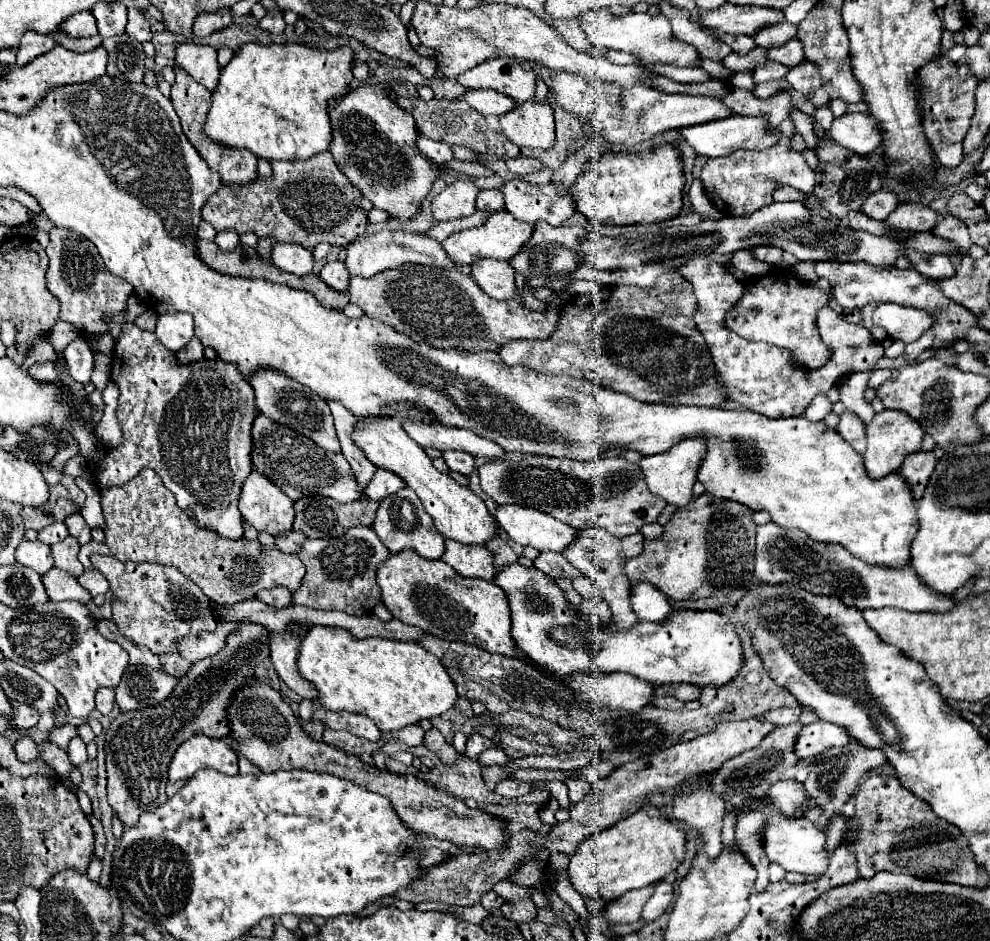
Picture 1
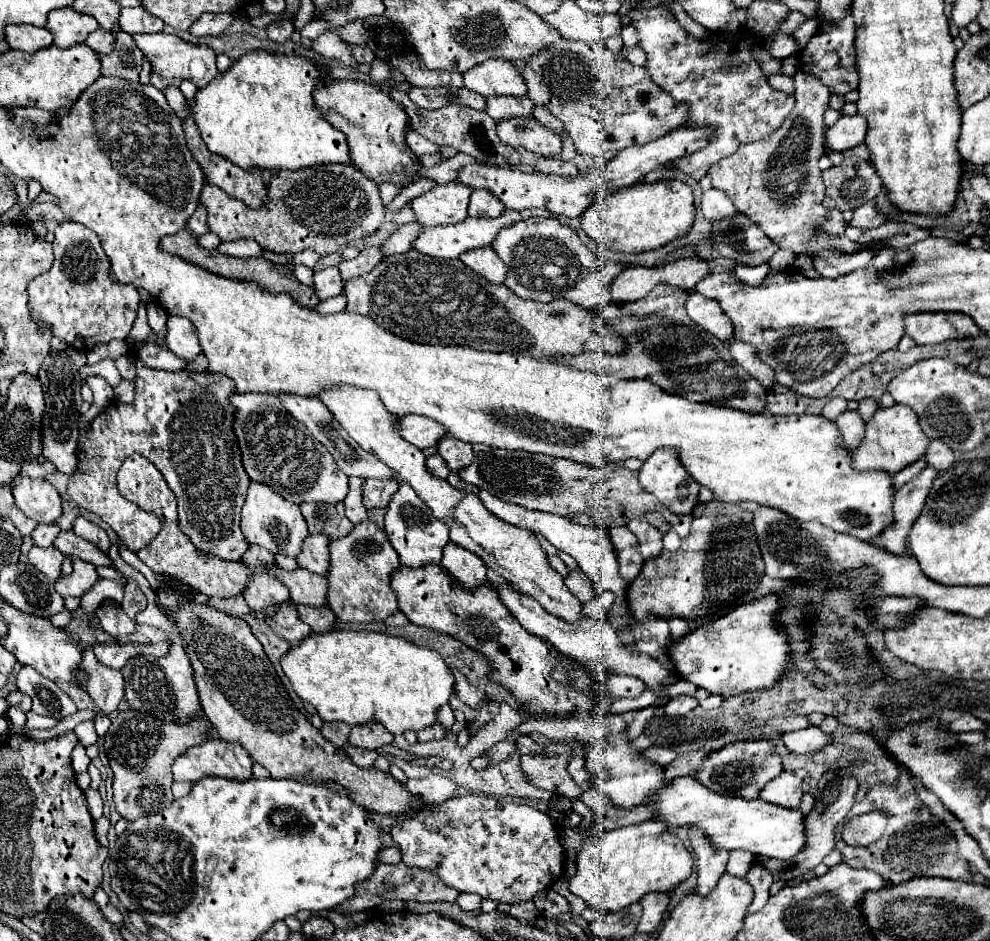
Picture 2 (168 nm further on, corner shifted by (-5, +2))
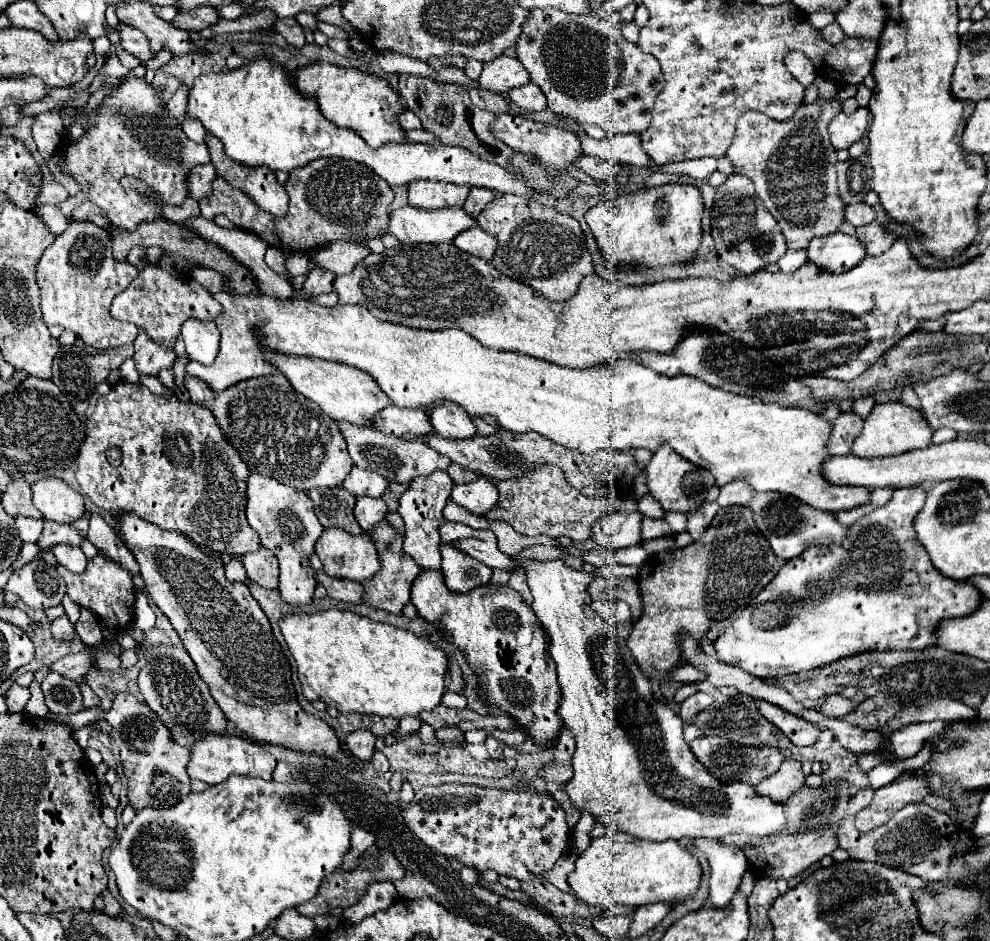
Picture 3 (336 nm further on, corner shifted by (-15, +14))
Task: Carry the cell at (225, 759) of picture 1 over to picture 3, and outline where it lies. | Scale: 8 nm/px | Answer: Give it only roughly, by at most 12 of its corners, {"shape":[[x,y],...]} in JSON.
{"shape":[[241,735],[195,743],[189,777],[207,785],[229,775],[271,781],[277,761]]}

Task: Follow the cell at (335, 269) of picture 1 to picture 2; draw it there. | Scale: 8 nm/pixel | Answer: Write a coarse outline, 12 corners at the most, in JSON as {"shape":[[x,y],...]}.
{"shape":[[337,267],[315,273],[321,299],[341,295],[343,277]]}

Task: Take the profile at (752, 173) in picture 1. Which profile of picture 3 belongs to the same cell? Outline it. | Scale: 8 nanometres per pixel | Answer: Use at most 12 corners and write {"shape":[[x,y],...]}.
{"shape":[[839,101],[783,123],[737,121],[727,157],[787,247],[839,231],[845,205],[829,121]]}

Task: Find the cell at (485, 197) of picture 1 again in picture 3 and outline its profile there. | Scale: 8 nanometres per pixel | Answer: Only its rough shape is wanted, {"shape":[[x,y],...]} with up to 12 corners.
{"shape":[[471,187],[463,209],[477,219],[495,199],[493,191]]}

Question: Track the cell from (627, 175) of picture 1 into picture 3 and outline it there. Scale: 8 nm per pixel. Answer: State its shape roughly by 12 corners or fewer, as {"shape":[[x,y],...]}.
{"shape":[[661,185],[585,221],[611,273],[689,263],[703,197]]}

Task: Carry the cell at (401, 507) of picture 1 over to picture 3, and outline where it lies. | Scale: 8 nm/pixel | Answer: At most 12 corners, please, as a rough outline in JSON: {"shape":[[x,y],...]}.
{"shape":[[415,477],[399,497],[403,553],[439,569],[439,525],[453,481]]}

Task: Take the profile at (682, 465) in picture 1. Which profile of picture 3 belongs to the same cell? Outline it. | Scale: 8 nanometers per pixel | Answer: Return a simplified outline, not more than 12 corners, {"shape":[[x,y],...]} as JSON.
{"shape":[[661,445],[645,467],[649,493],[665,511],[705,501],[711,473]]}

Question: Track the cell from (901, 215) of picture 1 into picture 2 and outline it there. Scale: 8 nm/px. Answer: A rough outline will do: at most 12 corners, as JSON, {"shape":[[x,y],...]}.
{"shape":[[893,221],[865,231],[859,243],[881,241],[897,249],[931,235],[931,229]]}

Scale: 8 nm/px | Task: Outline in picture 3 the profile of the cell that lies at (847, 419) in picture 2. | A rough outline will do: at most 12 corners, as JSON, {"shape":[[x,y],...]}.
{"shape":[[841,413],[833,421],[829,455],[851,453],[863,419]]}

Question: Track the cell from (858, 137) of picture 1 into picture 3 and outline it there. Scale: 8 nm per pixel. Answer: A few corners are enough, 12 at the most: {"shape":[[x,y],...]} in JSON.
{"shape":[[869,109],[837,113],[829,125],[835,149],[849,149],[869,127]]}

